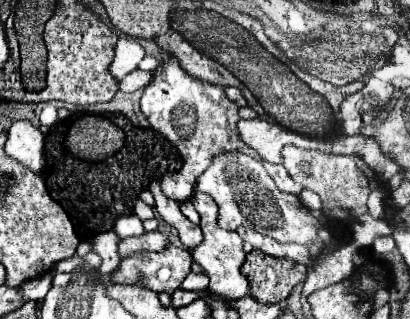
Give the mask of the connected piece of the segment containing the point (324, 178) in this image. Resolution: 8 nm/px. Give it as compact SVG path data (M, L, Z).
M296 146L282 148L282 166L288 170L294 182L300 182L304 188L316 192L322 200L322 214L334 220L350 220L356 222L360 216L368 212L366 202L370 192L376 190L376 174L374 170L356 154L352 156L336 156L324 154L316 150L302 150Z

